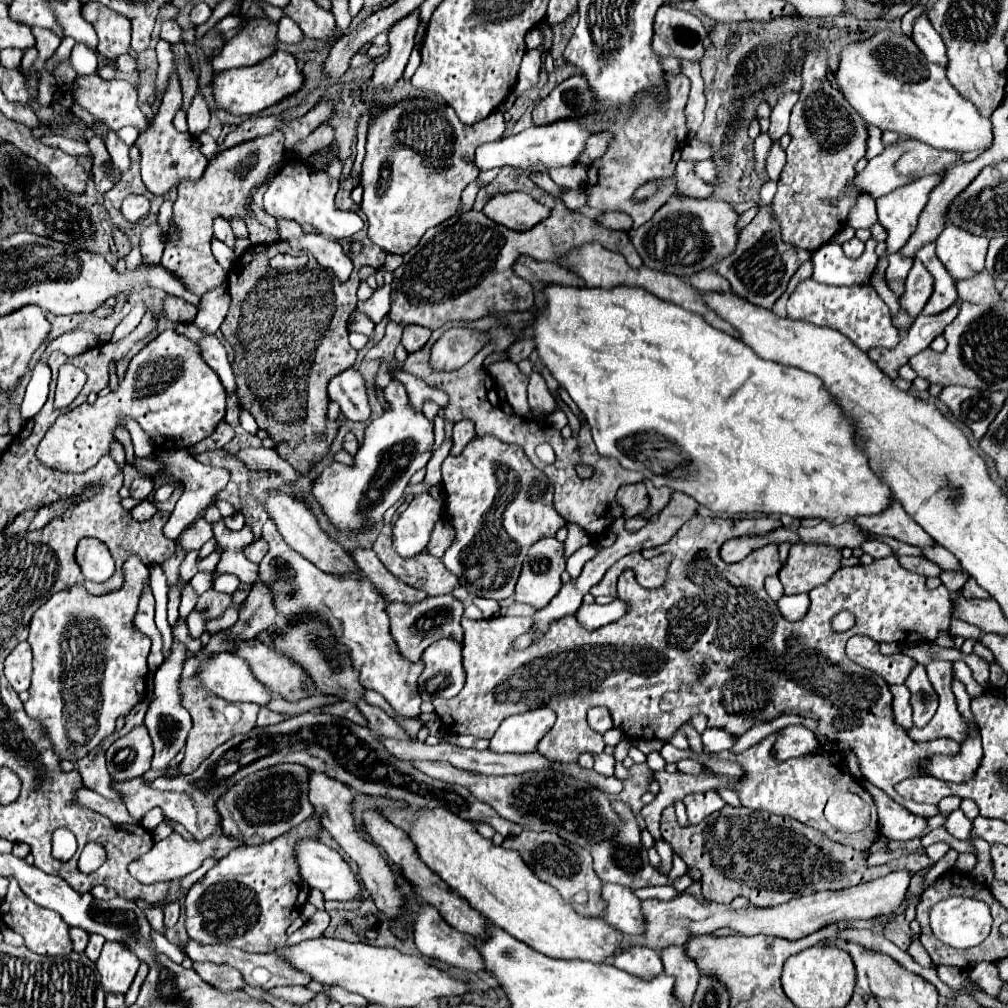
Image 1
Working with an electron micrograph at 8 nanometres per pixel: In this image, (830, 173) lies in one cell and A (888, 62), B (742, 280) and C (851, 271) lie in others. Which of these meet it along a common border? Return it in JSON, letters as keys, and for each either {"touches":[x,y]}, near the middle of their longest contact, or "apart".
{"A":{"touches":[853,107]},"B":{"touches":[779,233]},"C":{"touches":[822,246]}}

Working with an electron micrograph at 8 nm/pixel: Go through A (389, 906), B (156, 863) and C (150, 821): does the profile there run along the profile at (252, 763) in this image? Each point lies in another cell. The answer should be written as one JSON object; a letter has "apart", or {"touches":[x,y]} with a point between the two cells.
{"A":{"touches":[333,778]},"B":{"touches":[206,839]},"C":{"touches":[152,808]}}

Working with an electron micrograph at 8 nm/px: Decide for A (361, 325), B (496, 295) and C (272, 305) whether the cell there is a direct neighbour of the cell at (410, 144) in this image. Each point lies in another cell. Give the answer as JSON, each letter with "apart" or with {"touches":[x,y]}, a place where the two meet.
{"A":"apart","B":{"touches":[426,231]},"C":{"touches":[374,243]}}

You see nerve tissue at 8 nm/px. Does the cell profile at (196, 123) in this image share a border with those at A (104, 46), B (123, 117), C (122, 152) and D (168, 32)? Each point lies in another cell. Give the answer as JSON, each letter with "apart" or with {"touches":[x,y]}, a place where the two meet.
{"A":"apart","B":"apart","C":"apart","D":"apart"}

